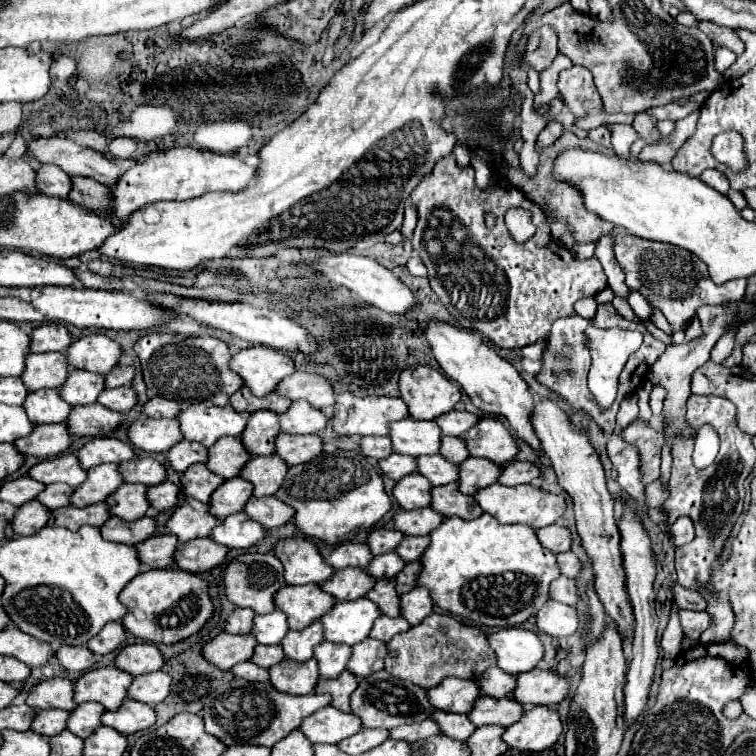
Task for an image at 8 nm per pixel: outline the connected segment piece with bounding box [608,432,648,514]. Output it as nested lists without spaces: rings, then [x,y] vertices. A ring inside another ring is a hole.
[[[612,432],[608,434],[608,458],[618,470],[618,484],[638,502],[638,510],[646,514],[648,506],[646,506],[646,496],[644,496],[638,448],[626,442],[620,434]]]

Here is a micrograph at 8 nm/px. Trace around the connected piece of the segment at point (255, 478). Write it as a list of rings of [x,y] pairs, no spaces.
[[[254,456],[246,468],[242,468],[240,478],[254,484],[254,496],[274,496],[284,482],[288,464],[280,456]]]

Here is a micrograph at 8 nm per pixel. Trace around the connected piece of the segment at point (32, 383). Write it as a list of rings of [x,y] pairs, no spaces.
[[[64,352],[30,354],[26,358],[26,372],[22,374],[24,384],[34,390],[60,388],[70,374],[70,362]]]

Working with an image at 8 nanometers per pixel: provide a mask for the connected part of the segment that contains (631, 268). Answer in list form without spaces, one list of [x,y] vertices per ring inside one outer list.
[[[614,232],[614,258],[622,266],[626,274],[626,284],[632,290],[638,290],[654,308],[662,310],[662,314],[668,318],[672,330],[682,330],[684,324],[696,316],[696,310],[704,304],[716,306],[716,304],[736,304],[744,298],[748,280],[728,280],[726,284],[714,284],[708,268],[698,256],[692,252],[686,252],[684,248],[678,248],[674,244],[666,242],[654,242],[646,238],[638,238],[632,234]]]

